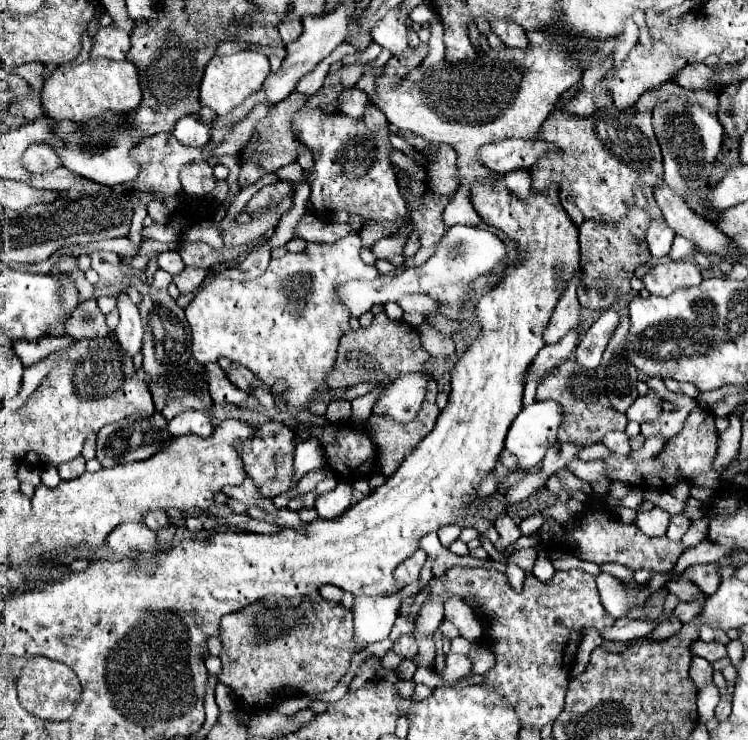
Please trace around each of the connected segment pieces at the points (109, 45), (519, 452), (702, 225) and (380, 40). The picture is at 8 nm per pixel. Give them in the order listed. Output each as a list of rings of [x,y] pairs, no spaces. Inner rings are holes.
[[[117,26],[99,28],[93,38],[91,58],[125,60],[125,54],[129,48],[131,48],[131,36],[125,30],[117,28]]]
[[[553,400],[547,402],[533,402],[525,406],[519,416],[509,426],[507,438],[505,438],[505,450],[509,450],[513,456],[517,456],[517,466],[521,470],[533,470],[541,458],[545,456],[545,450],[557,442],[557,428],[561,424],[561,406]]]
[[[655,186],[655,200],[667,220],[669,226],[673,226],[673,230],[689,240],[695,242],[695,246],[699,248],[699,252],[703,254],[717,254],[717,252],[725,252],[729,250],[731,240],[721,234],[709,220],[701,218],[697,212],[693,212],[681,196],[677,196],[677,192],[673,192],[673,188],[669,186]]]
[[[397,6],[389,10],[371,30],[373,40],[383,48],[389,48],[391,54],[401,54],[407,48],[407,20],[411,10]]]

